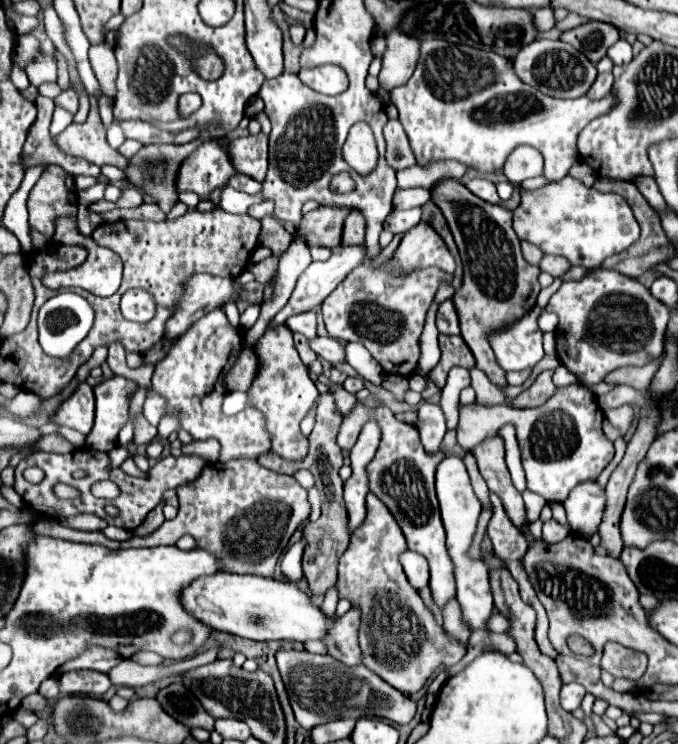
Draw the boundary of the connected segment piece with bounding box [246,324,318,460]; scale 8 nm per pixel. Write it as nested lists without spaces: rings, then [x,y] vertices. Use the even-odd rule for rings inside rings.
[[[270,326],[266,332],[256,340],[254,352],[258,352],[258,376],[254,378],[254,384],[248,388],[248,406],[258,408],[264,414],[266,430],[270,432],[270,444],[272,452],[280,454],[288,460],[298,460],[306,454],[308,438],[300,432],[300,422],[308,414],[308,410],[314,406],[318,398],[318,390],[314,382],[308,376],[308,368],[300,360],[292,332],[288,326]]]

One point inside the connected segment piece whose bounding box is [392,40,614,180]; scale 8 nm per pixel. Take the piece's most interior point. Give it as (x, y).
(465, 104)

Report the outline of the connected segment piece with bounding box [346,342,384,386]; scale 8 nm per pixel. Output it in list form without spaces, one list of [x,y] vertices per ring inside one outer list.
[[[358,342],[346,344],[346,362],[370,384],[374,384],[374,386],[382,384],[384,370],[362,344],[358,344]]]

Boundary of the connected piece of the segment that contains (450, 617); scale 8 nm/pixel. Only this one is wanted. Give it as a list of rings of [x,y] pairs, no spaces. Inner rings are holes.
[[[450,600],[450,604],[442,610],[444,612],[444,628],[448,634],[454,634],[456,638],[460,638],[464,644],[468,644],[470,638],[470,630],[466,628],[464,620],[462,620],[462,610],[458,600]]]

